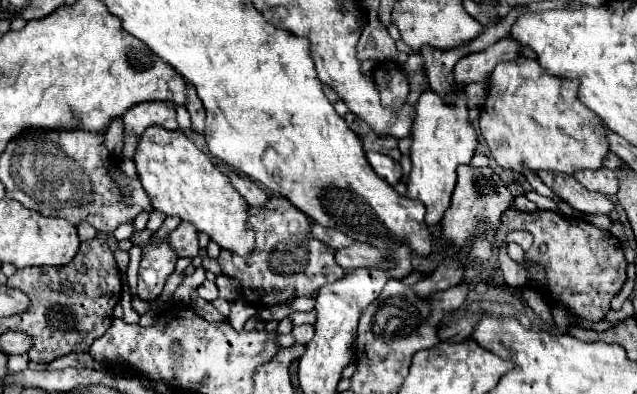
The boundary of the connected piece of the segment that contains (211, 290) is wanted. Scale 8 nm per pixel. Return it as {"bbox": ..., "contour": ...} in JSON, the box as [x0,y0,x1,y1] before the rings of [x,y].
{"bbox":[198,281,218,301],"contour":[[[204,281],[198,289],[198,295],[202,297],[202,299],[206,299],[206,301],[212,301],[212,299],[216,299],[218,297],[218,289],[216,289],[216,283],[214,281]]]}

